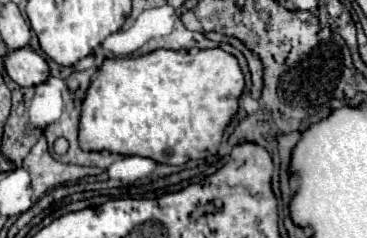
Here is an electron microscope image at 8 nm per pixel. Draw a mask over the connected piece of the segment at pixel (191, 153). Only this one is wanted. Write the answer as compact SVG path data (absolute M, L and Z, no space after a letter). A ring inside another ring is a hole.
M222 48L212 50L154 50L138 58L104 60L98 76L92 80L80 120L78 142L82 150L108 150L126 156L146 156L160 164L184 164L188 160L216 154L226 126L238 112L238 98L246 82L236 56Z

